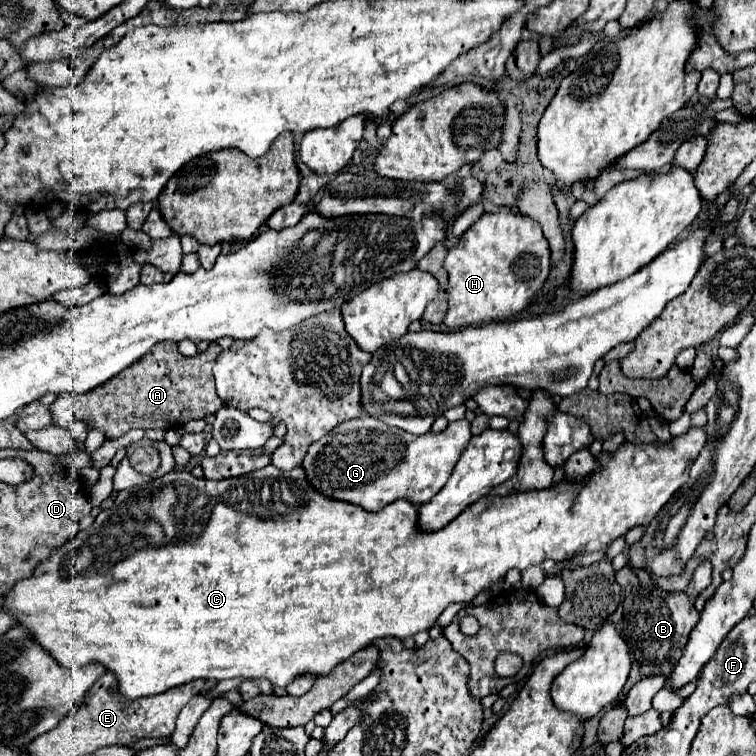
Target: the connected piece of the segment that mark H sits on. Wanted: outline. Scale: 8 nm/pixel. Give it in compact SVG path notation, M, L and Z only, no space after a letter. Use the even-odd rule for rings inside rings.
M501 208L499 212L485 212L459 238L459 244L453 246L445 258L445 270L449 274L449 310L445 316L445 324L449 328L465 328L485 322L503 322L525 310L549 276L549 256L549 244L537 222L509 208Z

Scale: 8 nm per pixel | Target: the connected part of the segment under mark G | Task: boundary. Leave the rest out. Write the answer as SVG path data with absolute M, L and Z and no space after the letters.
M373 416L347 420L309 446L303 460L309 482L329 498L357 502L369 512L405 498L413 504L429 502L449 480L465 446L473 438L471 422L457 420L435 434L415 436L401 428L391 428Z

